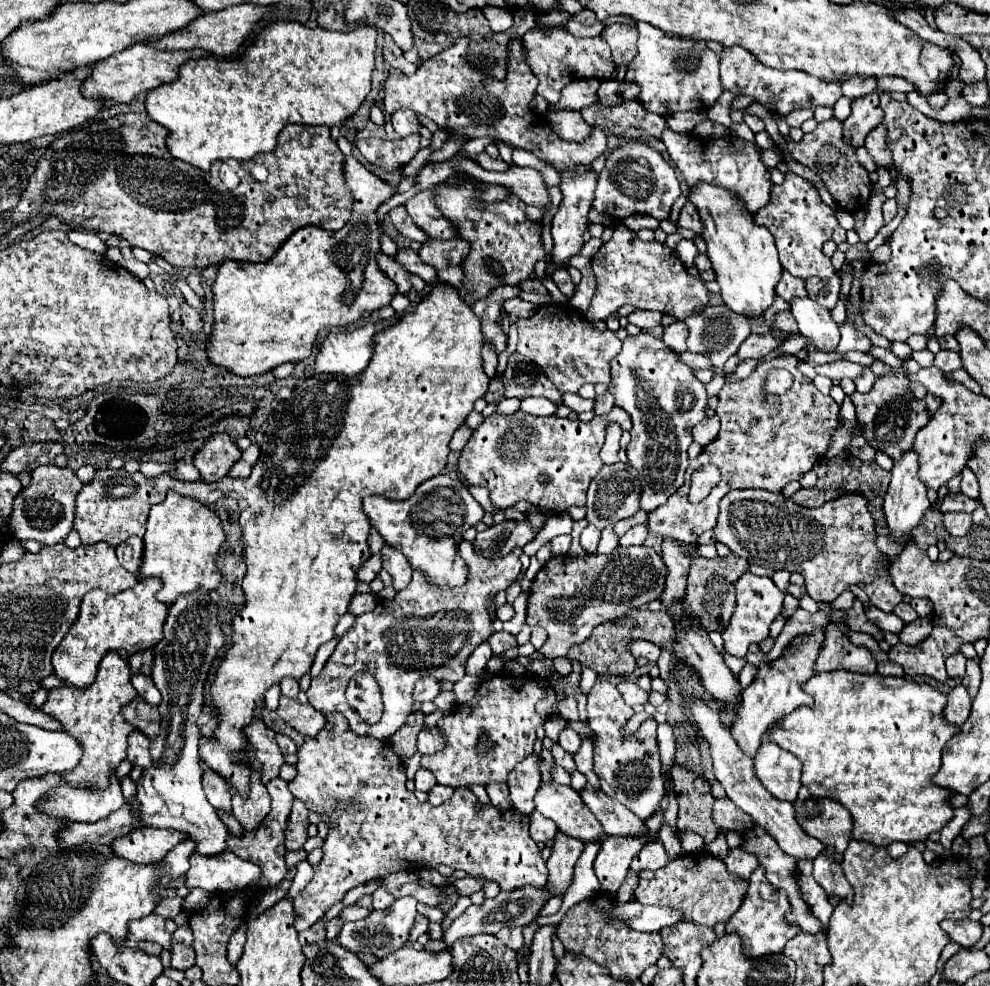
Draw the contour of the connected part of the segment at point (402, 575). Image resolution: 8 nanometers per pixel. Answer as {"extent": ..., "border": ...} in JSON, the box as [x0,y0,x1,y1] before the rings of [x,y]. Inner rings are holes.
{"extent":[381,546,413,590],"border":[[[383,546],[381,556],[383,556],[383,568],[393,578],[393,588],[403,590],[411,582],[411,574],[413,574],[407,558],[399,554],[399,550],[393,550],[391,546]]]}

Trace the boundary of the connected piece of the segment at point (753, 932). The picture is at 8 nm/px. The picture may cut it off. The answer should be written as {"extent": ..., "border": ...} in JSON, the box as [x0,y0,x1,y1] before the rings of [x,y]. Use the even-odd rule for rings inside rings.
{"extent":[725,868,799,958],"border":[[[757,868],[753,872],[753,878],[749,878],[749,890],[745,894],[745,900],[741,908],[733,914],[733,918],[725,924],[727,934],[739,934],[743,954],[747,958],[761,958],[767,954],[779,954],[787,940],[791,940],[799,930],[797,926],[785,922],[785,910],[789,910],[789,900],[779,890],[773,890],[769,886],[769,880],[765,878],[765,872]]]}

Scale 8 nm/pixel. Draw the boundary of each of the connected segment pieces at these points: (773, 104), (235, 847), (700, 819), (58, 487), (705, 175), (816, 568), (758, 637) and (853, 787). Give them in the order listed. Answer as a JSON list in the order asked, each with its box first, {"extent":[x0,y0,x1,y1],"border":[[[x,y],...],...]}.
[{"extent":[721,46,843,114],"border":[[[733,46],[733,48],[723,48],[721,52],[721,84],[725,90],[733,92],[735,96],[751,96],[755,102],[763,104],[767,110],[777,112],[777,114],[787,114],[797,108],[811,108],[815,110],[817,106],[833,106],[843,94],[841,94],[841,84],[837,82],[821,82],[819,78],[813,78],[811,74],[801,74],[801,72],[781,72],[773,70],[757,58],[753,58],[745,48]]]},{"extent":[229,778,295,890],"border":[[[281,778],[269,780],[267,790],[269,790],[269,796],[271,796],[271,812],[267,814],[265,822],[261,824],[261,830],[257,830],[257,834],[245,832],[241,838],[237,838],[237,836],[229,838],[229,850],[233,850],[239,858],[261,866],[263,874],[261,874],[261,882],[255,886],[255,890],[259,890],[263,886],[273,886],[273,884],[281,882],[287,874],[287,868],[285,868],[285,852],[287,852],[285,850],[285,826],[287,826],[287,818],[291,814],[295,798],[289,792],[287,782],[281,780]]]},{"extent":[671,764,719,842],"border":[[[675,764],[671,770],[677,802],[679,802],[679,818],[677,828],[681,832],[695,832],[703,838],[703,842],[713,842],[719,834],[717,826],[713,826],[713,796],[711,784],[705,776],[687,770],[681,764]]]},{"extent":[9,464,83,544],"border":[[[47,464],[33,470],[31,486],[23,488],[13,504],[13,518],[9,518],[9,528],[13,530],[13,536],[21,540],[33,538],[43,544],[65,542],[67,534],[73,530],[75,496],[79,494],[81,486],[83,486],[81,480],[75,476],[71,468],[59,468],[55,464]]]},{"extent":[663,130,771,212],"border":[[[665,130],[663,144],[675,162],[675,166],[685,176],[687,186],[693,190],[699,182],[707,182],[713,186],[721,186],[729,192],[735,192],[739,202],[749,210],[757,212],[769,202],[771,180],[767,174],[767,166],[759,160],[761,148],[755,142],[745,142],[737,136],[723,136],[723,138],[701,138],[701,136],[687,136]]]},{"extent":[713,490,901,612],"border":[[[733,490],[729,494],[725,494],[725,498],[721,500],[721,510],[719,510],[719,518],[717,518],[717,524],[713,528],[715,532],[715,540],[725,544],[733,554],[745,558],[749,564],[759,564],[759,566],[769,566],[771,570],[787,570],[787,572],[799,572],[805,576],[805,586],[807,586],[807,592],[811,598],[815,598],[817,602],[833,602],[845,588],[849,588],[851,584],[859,586],[861,590],[865,590],[865,594],[869,596],[869,600],[879,606],[883,612],[891,612],[893,606],[897,606],[901,602],[901,594],[897,592],[897,588],[893,586],[893,582],[881,582],[881,574],[877,574],[877,570],[881,568],[881,552],[875,548],[875,524],[873,524],[873,518],[867,510],[867,502],[865,498],[861,498],[859,494],[845,494],[845,498],[837,498],[833,502],[827,502],[823,504],[821,508],[815,508],[815,510],[809,510],[809,508],[803,508],[803,506],[797,506],[791,498],[785,498],[781,492],[765,492],[765,490]]]},{"extent":[721,572,783,658],"border":[[[747,572],[737,580],[735,594],[737,594],[737,608],[729,620],[729,626],[723,630],[721,636],[727,644],[727,654],[737,656],[737,658],[745,658],[751,642],[759,644],[769,636],[769,626],[783,608],[783,592],[773,584],[771,578],[755,576],[755,574]]]},{"extent":[769,670,959,846],"border":[[[849,670],[815,674],[801,688],[813,696],[813,704],[799,706],[787,716],[787,722],[773,724],[769,738],[803,762],[801,784],[807,786],[811,794],[827,796],[851,812],[853,840],[871,842],[875,846],[887,846],[895,840],[925,840],[953,818],[953,808],[947,806],[951,792],[931,782],[931,776],[941,766],[943,746],[959,732],[959,728],[949,726],[941,718],[945,694],[907,678],[857,674]]]}]

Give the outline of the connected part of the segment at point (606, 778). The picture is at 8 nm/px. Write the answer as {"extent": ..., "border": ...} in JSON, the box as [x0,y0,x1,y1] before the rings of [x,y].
{"extent":[587,680,665,820],"border":[[[597,680],[597,684],[591,688],[587,696],[587,720],[593,732],[597,734],[593,770],[599,776],[601,790],[607,796],[619,800],[641,820],[649,820],[659,810],[659,804],[665,796],[665,786],[661,780],[659,748],[657,748],[657,738],[655,738],[657,722],[649,718],[643,722],[643,726],[633,736],[623,738],[621,728],[625,726],[631,714],[633,710],[623,702],[615,684]]]}

